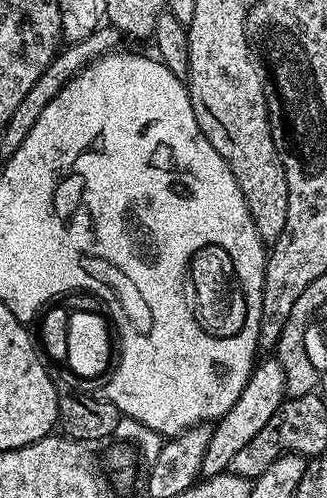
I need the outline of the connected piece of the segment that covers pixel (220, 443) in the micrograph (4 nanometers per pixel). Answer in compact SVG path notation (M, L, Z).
M270 359L258 360L253 368L253 373L247 379L247 387L243 387L243 392L239 394L239 399L235 399L235 407L227 411L221 420L213 425L211 443L207 443L207 455L203 455L203 465L201 467L201 477L208 478L226 472L235 459L235 455L246 443L251 443L252 437L267 424L267 419L279 411L281 402L286 400L285 392L285 372L280 361Z

